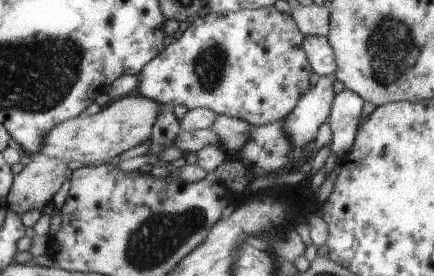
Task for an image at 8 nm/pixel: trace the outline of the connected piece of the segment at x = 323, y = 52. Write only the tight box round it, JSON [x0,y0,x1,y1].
[303,35,337,76]

